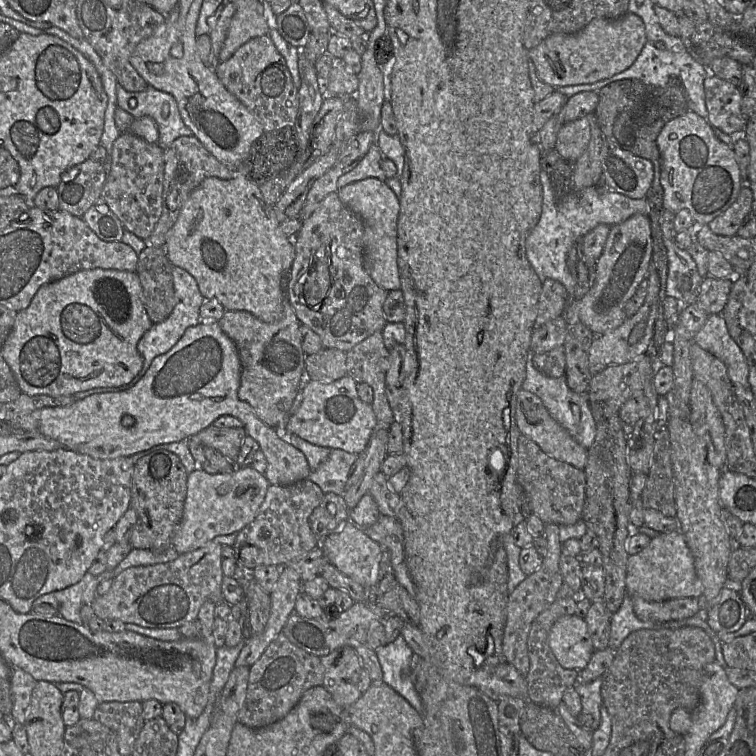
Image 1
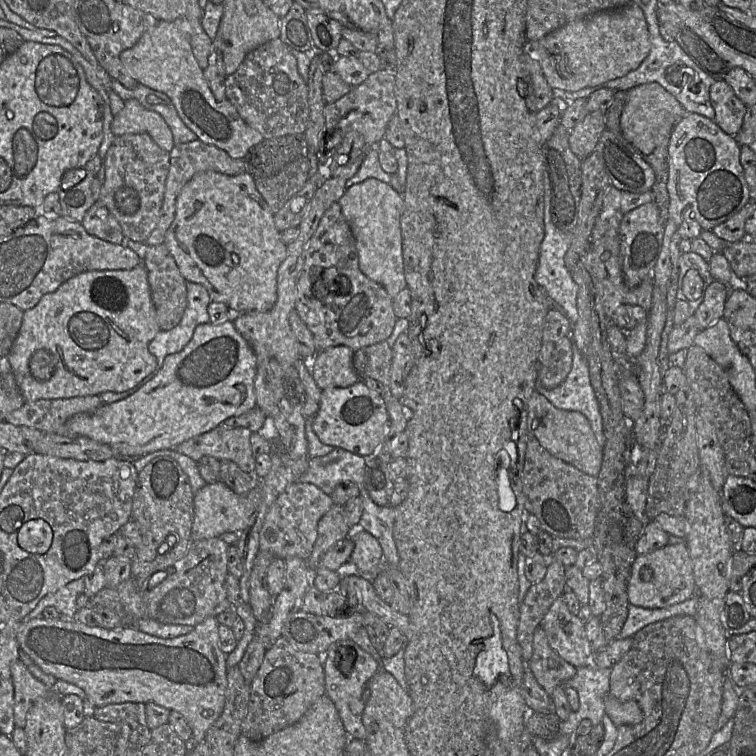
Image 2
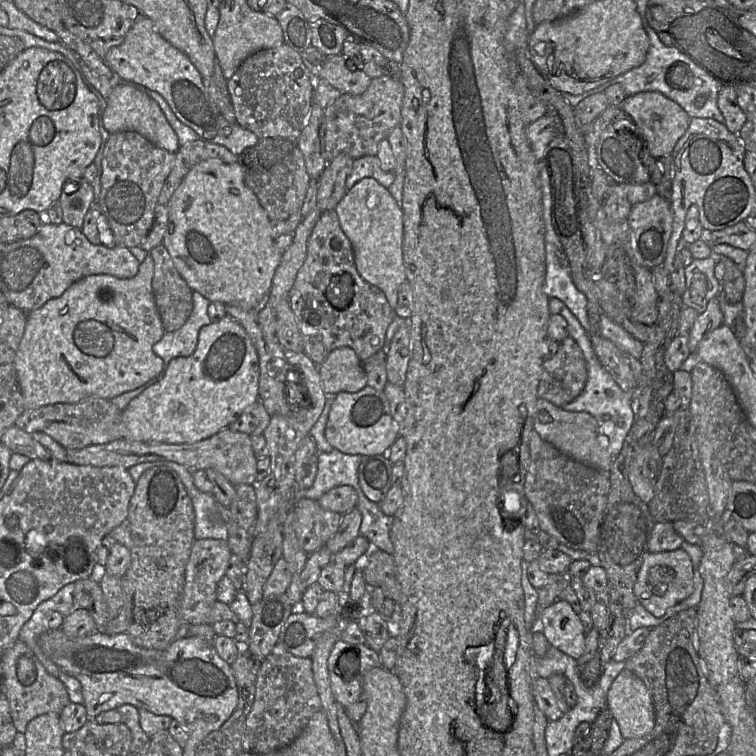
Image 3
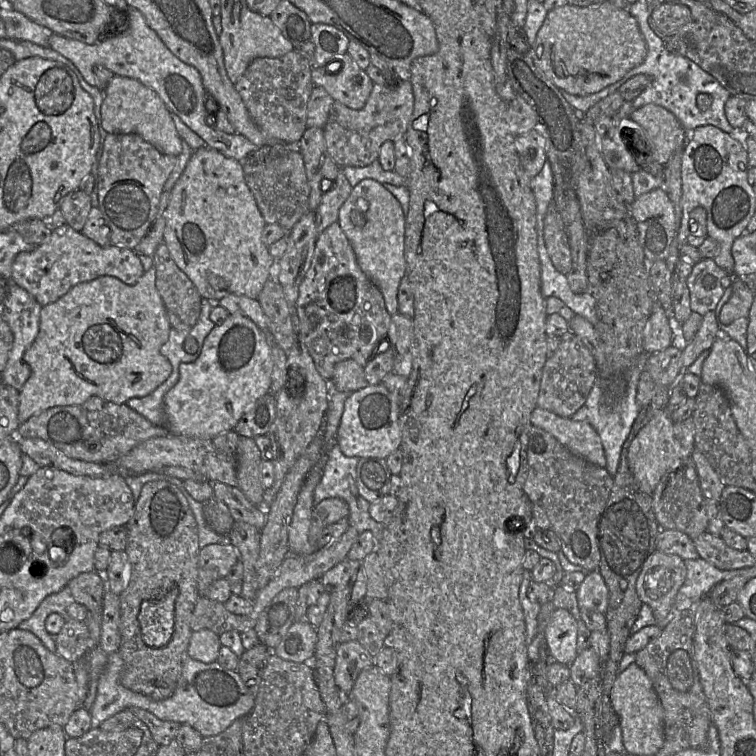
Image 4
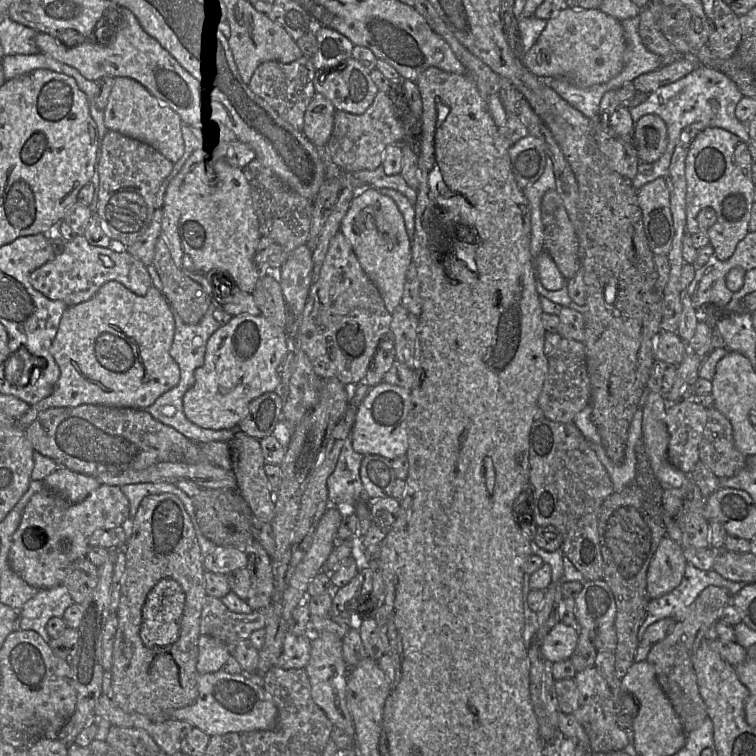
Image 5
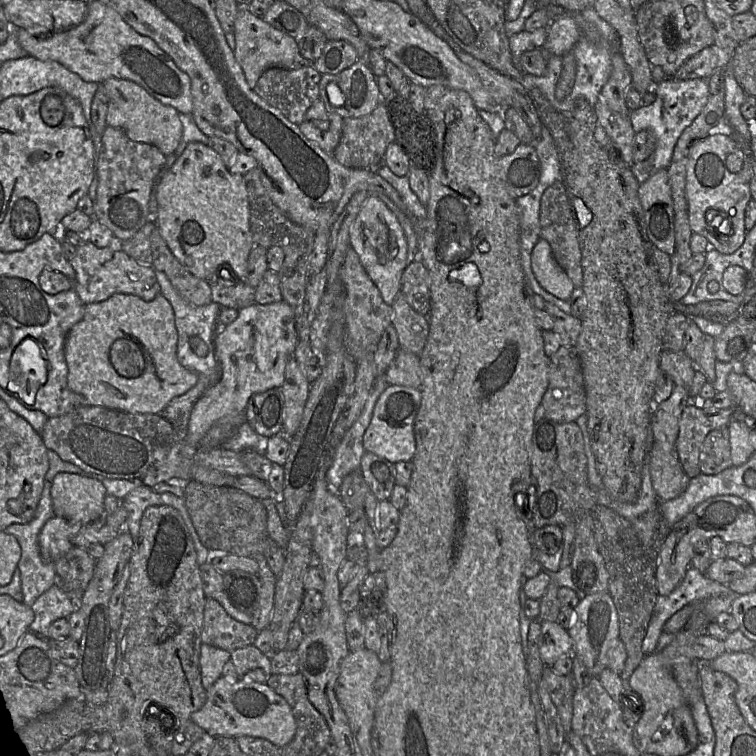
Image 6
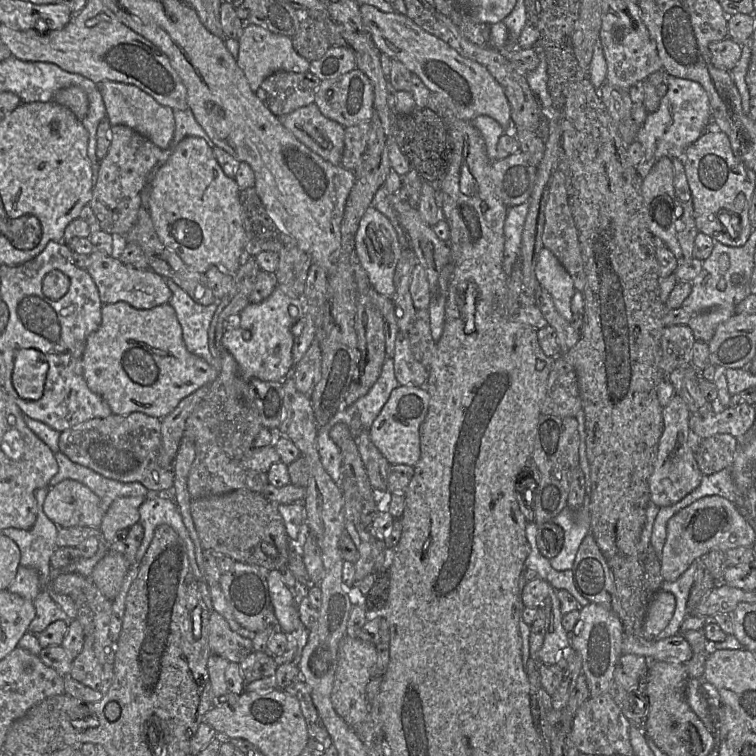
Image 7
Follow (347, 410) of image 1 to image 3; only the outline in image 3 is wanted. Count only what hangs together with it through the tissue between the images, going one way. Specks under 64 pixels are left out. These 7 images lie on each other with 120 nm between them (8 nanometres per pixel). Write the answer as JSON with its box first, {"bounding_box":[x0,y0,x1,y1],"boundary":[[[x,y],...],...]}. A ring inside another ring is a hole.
{"bounding_box":[325,386,400,455],"boundary":[[[366,386],[356,393],[339,392],[334,396],[325,428],[325,438],[334,449],[347,455],[384,455],[399,435],[400,426],[390,415],[384,391]]]}

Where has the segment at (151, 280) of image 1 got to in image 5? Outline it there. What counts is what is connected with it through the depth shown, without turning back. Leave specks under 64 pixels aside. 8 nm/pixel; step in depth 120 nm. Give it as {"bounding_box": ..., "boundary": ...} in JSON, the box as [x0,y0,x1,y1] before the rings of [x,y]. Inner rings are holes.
{"bounding_box":[153,236,211,324],"boundary":[[[164,236],[156,244],[153,260],[162,282],[161,292],[172,311],[186,324],[197,324],[211,304],[203,287],[184,274],[175,264]]]}

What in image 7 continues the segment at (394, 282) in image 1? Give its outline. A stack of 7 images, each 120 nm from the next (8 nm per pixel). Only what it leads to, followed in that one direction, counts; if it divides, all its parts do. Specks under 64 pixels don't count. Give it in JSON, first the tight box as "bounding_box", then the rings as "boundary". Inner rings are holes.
{"bounding_box":[355,205,402,299],"boundary":[[[371,205],[360,220],[355,235],[355,256],[366,271],[373,289],[389,299],[394,299],[396,293],[394,272],[401,255],[402,249],[395,228],[384,214]]]}

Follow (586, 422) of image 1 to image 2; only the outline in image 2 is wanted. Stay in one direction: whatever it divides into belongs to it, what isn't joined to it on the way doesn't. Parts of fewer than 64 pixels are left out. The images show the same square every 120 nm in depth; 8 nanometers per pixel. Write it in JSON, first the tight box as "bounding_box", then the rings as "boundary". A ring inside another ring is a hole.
{"bounding_box":[535,346,604,446],"boundary":[[[573,346],[572,367],[565,380],[558,386],[547,389],[539,384],[537,376],[535,391],[558,409],[582,413],[589,421],[597,442],[604,446],[602,418],[590,383],[587,359],[576,347]]]}

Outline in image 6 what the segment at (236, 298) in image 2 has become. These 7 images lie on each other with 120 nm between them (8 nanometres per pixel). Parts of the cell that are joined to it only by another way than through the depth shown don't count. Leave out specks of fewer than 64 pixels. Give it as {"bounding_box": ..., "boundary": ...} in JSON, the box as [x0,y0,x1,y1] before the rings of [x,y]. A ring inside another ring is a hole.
{"bounding_box":[152,142,254,283],"boundary":[[[201,142],[188,143],[185,150],[179,157],[176,157],[176,153],[177,150],[174,153],[166,156],[166,164],[162,171],[159,173],[159,175],[156,177],[156,185],[158,185],[158,213],[157,217],[152,217],[152,219],[155,220],[156,226],[159,228],[160,234],[162,235],[173,255],[181,263],[181,265],[183,265],[186,270],[192,273],[194,276],[203,280],[207,280],[209,283],[216,283],[216,276],[220,277],[220,274],[217,275],[218,270],[223,269],[227,270],[227,272],[230,273],[226,267],[223,267],[224,265],[229,265],[239,280],[246,281],[248,275],[248,257],[252,248],[254,247],[254,242],[250,229],[250,206],[248,200],[248,193],[243,175],[231,173],[224,161],[222,160],[221,156],[209,145],[205,145]]]}

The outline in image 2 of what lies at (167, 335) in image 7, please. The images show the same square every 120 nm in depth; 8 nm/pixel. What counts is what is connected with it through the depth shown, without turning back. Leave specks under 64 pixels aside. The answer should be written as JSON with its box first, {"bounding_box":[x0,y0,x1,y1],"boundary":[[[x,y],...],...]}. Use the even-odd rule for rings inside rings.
{"bounding_box":[6,262,160,402],"boundary":[[[143,262],[131,270],[93,270],[82,272],[70,278],[54,292],[45,294],[32,309],[24,311],[18,335],[6,357],[11,365],[16,383],[25,402],[34,402],[40,399],[66,399],[79,396],[93,396],[103,392],[124,392],[136,386],[156,370],[157,359],[149,352],[148,345],[159,331],[160,328],[156,321],[155,307],[148,283],[148,273]]]}

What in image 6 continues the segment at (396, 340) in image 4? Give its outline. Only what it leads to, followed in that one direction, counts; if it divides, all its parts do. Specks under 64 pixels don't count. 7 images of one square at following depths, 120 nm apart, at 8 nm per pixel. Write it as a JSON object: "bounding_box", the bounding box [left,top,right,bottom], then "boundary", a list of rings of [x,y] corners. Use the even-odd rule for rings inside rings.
{"bounding_box":[392,291,429,355],"boundary":[[[401,291],[397,294],[392,308],[392,325],[398,335],[399,348],[420,355],[429,334],[427,317],[417,313]]]}

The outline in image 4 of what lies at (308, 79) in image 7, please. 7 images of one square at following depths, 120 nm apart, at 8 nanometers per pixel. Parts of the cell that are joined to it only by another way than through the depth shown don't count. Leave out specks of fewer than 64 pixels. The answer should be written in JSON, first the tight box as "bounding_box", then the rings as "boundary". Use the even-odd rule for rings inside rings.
{"bounding_box":[235,50,315,145],"boundary":[[[292,50],[276,57],[254,59],[235,83],[246,108],[266,139],[287,145],[297,145],[307,129],[307,105],[315,85],[312,81],[312,65],[299,51]]]}

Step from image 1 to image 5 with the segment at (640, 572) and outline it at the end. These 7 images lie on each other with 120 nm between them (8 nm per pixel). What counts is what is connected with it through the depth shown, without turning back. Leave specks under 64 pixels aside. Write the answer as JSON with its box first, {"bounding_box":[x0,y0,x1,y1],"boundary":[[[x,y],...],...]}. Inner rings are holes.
{"bounding_box":[647,537,687,600],"boundary":[[[665,537],[659,544],[647,572],[647,591],[651,600],[678,587],[687,564],[683,548],[672,538]]]}

